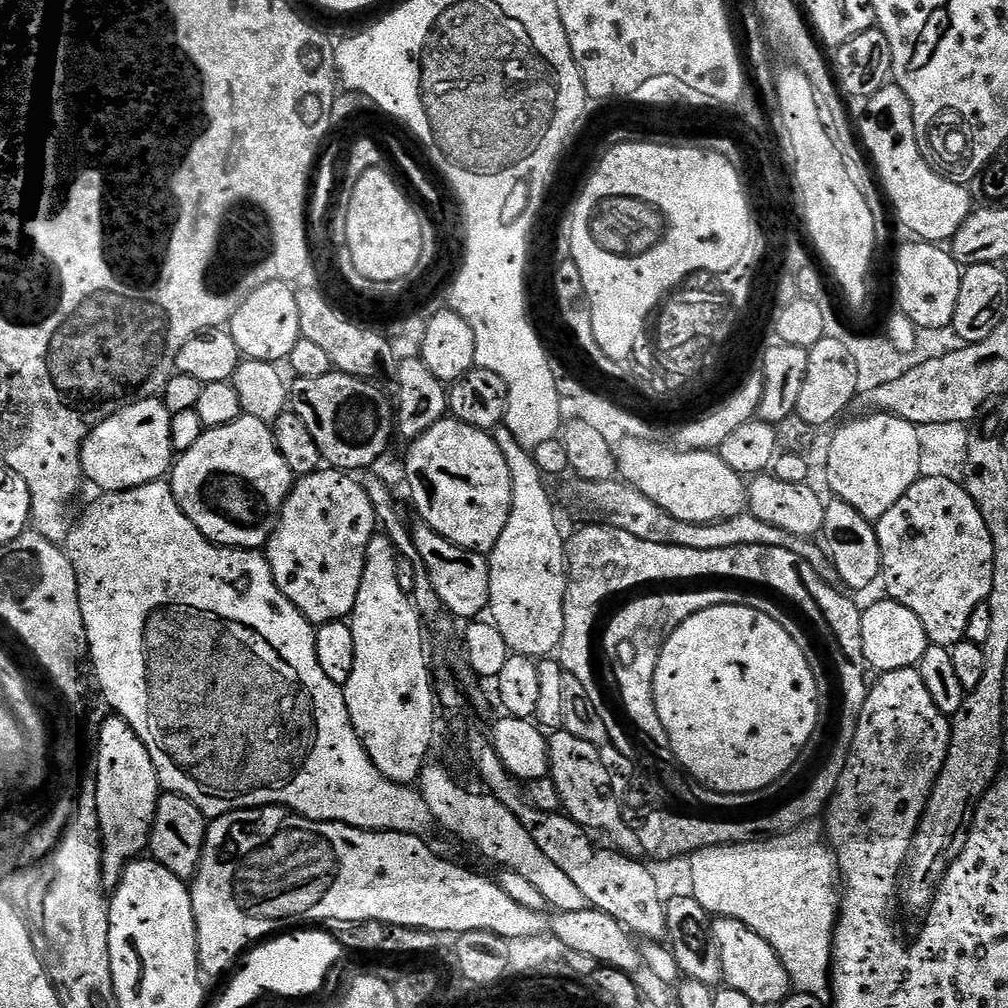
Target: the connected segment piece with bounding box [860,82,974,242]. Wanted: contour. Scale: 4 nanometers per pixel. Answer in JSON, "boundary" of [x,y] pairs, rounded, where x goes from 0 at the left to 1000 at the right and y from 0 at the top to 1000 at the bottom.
{"boundary":[[[887,81],[877,84],[871,93],[867,93],[856,104],[857,116],[853,119],[853,135],[857,138],[857,143],[861,146],[861,151],[865,154],[865,159],[869,162],[869,171],[873,174],[873,179],[877,182],[877,190],[881,193],[881,198],[885,201],[885,206],[889,209],[889,214],[906,230],[906,235],[917,240],[940,240],[946,232],[960,218],[960,213],[966,208],[964,194],[961,188],[954,183],[948,183],[944,179],[939,179],[938,175],[932,175],[930,171],[915,157],[915,149],[911,145],[911,137],[907,129],[907,113],[903,101],[899,97],[896,89]]]}

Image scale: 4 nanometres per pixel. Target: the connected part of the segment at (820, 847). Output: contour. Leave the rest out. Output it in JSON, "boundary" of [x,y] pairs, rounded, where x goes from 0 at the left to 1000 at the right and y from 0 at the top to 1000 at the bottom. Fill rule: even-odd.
{"boundary":[[[813,813],[800,815],[775,829],[763,829],[749,835],[699,839],[688,846],[688,887],[701,903],[714,901],[714,909],[723,909],[748,923],[772,946],[772,950],[791,985],[820,989],[823,984],[825,929],[833,908],[834,882],[831,880],[829,847],[819,836],[819,821]]]}

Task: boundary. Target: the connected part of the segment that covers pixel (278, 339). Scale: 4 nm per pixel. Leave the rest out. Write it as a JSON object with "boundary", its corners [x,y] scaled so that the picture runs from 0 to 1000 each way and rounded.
{"boundary":[[[268,280],[252,288],[252,292],[248,292],[240,304],[236,304],[228,318],[228,328],[232,339],[236,339],[239,354],[273,362],[285,358],[288,347],[292,347],[300,335],[294,291],[295,287],[289,281]]]}

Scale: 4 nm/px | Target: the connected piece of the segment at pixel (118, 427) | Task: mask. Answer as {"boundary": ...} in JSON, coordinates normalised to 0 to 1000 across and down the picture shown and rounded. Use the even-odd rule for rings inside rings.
{"boundary":[[[152,395],[127,401],[109,415],[105,415],[105,419],[97,422],[83,438],[81,458],[86,475],[91,475],[99,483],[100,489],[124,488],[127,484],[136,484],[154,476],[164,475],[173,459],[171,414],[172,410],[167,408],[162,396]]]}

